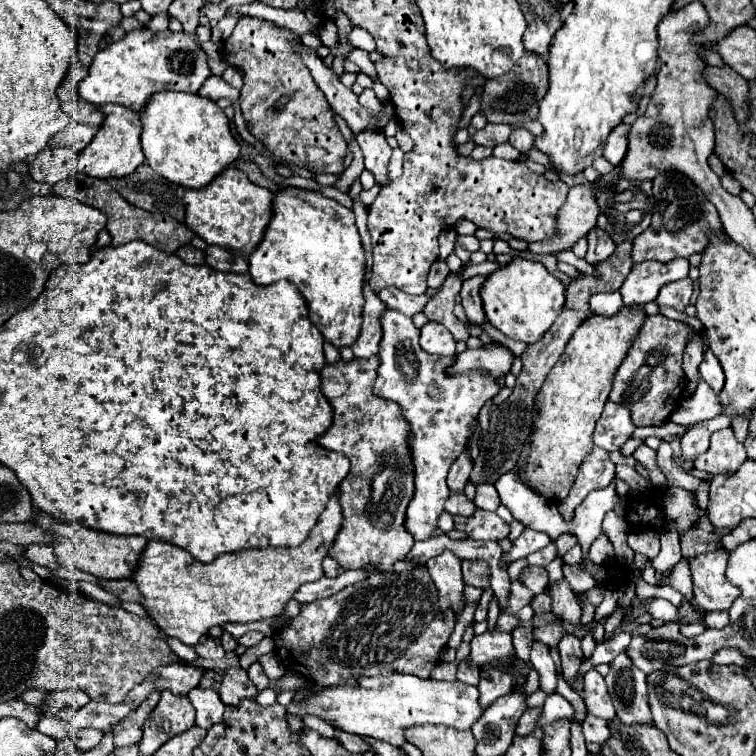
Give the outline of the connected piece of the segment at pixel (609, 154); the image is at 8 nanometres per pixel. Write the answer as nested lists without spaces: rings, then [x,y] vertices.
[[[618,124],[616,128],[612,128],[606,144],[604,144],[604,158],[608,162],[612,162],[614,166],[620,164],[620,160],[624,158],[626,154],[626,146],[628,146],[628,130],[630,126],[628,124]]]

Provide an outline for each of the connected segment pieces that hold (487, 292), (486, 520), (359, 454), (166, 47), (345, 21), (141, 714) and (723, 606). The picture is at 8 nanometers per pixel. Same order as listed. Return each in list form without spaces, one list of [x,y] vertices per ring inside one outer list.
[[[516,256],[504,268],[498,268],[488,276],[480,290],[486,318],[502,334],[526,344],[538,342],[544,332],[554,324],[564,306],[564,284],[552,276],[542,262]]]
[[[476,508],[470,518],[454,516],[454,528],[464,532],[472,540],[504,540],[510,534],[510,526],[494,512]]]
[[[370,356],[368,360],[350,362],[338,360],[334,364],[326,364],[320,372],[322,378],[322,394],[334,408],[334,422],[328,432],[318,438],[318,444],[328,450],[344,452],[350,458],[350,474],[340,484],[340,504],[344,514],[344,524],[340,534],[336,536],[336,544],[328,550],[328,554],[344,568],[356,570],[368,564],[378,566],[382,572],[392,572],[392,564],[410,552],[414,538],[404,528],[404,512],[412,500],[414,492],[414,468],[412,468],[412,452],[410,452],[410,428],[404,416],[400,414],[400,406],[392,400],[384,400],[372,392],[372,384],[376,382],[376,368],[380,366],[380,356]]]
[[[142,28],[128,32],[122,40],[106,46],[94,56],[90,72],[80,84],[80,96],[94,106],[112,102],[140,112],[152,94],[162,90],[198,92],[208,76],[208,56],[188,34]]]
[[[334,10],[334,18],[336,18],[336,24],[338,24],[338,32],[340,32],[340,42],[346,44],[348,42],[348,34],[352,32],[352,22],[350,18],[342,12],[342,10]]]
[[[152,692],[136,710],[132,710],[122,722],[114,726],[114,744],[116,746],[132,746],[140,742],[144,720],[150,716],[154,706],[160,702],[160,692]]]
[[[712,550],[690,560],[694,600],[704,612],[722,612],[732,606],[740,590],[724,576],[728,554]]]

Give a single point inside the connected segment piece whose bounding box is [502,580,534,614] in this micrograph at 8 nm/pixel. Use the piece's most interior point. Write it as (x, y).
(519, 596)

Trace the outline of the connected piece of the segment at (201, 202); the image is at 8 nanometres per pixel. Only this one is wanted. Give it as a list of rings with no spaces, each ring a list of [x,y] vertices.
[[[228,166],[204,188],[186,190],[184,206],[186,226],[192,232],[196,232],[208,244],[216,244],[220,248],[228,248],[234,254],[248,256],[262,240],[262,234],[272,218],[272,192],[252,184],[236,166]]]

